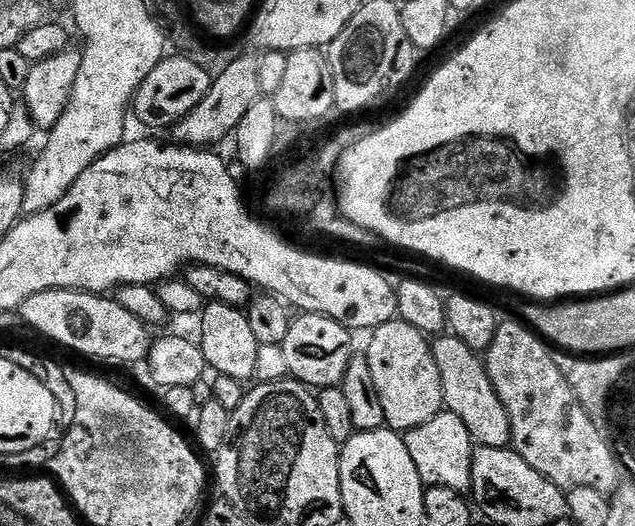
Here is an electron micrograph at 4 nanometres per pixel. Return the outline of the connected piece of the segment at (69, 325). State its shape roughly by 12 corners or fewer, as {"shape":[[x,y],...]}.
{"shape":[[44,291],[27,328],[93,359],[144,364],[151,331],[116,298]]}

